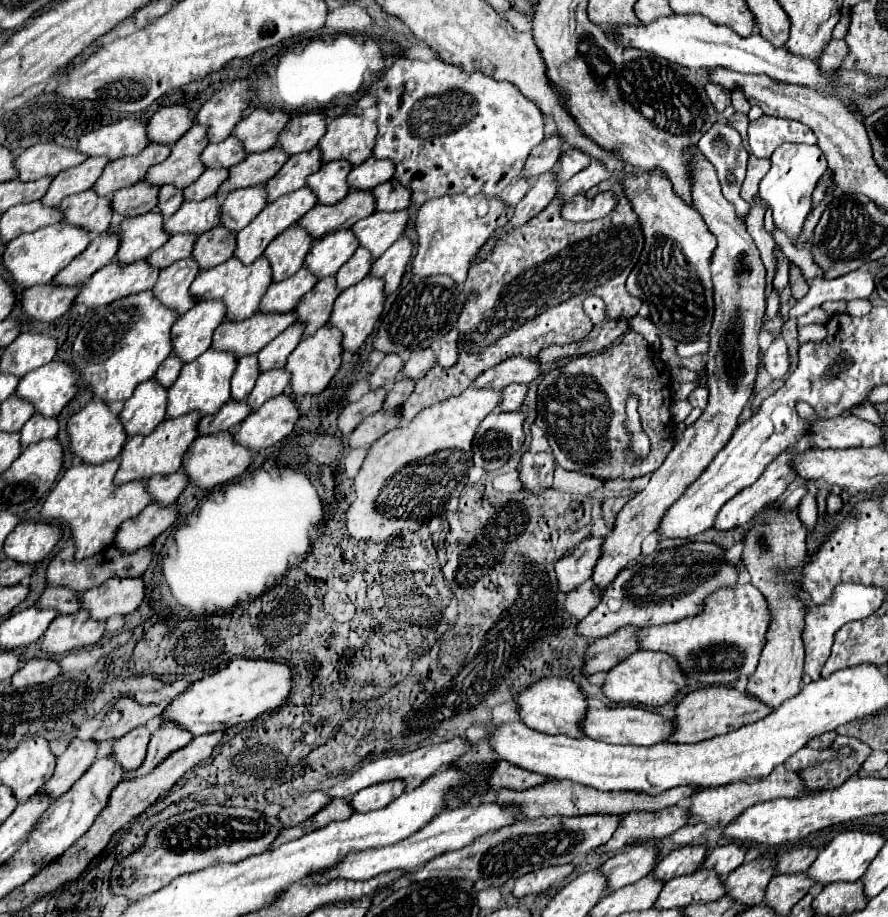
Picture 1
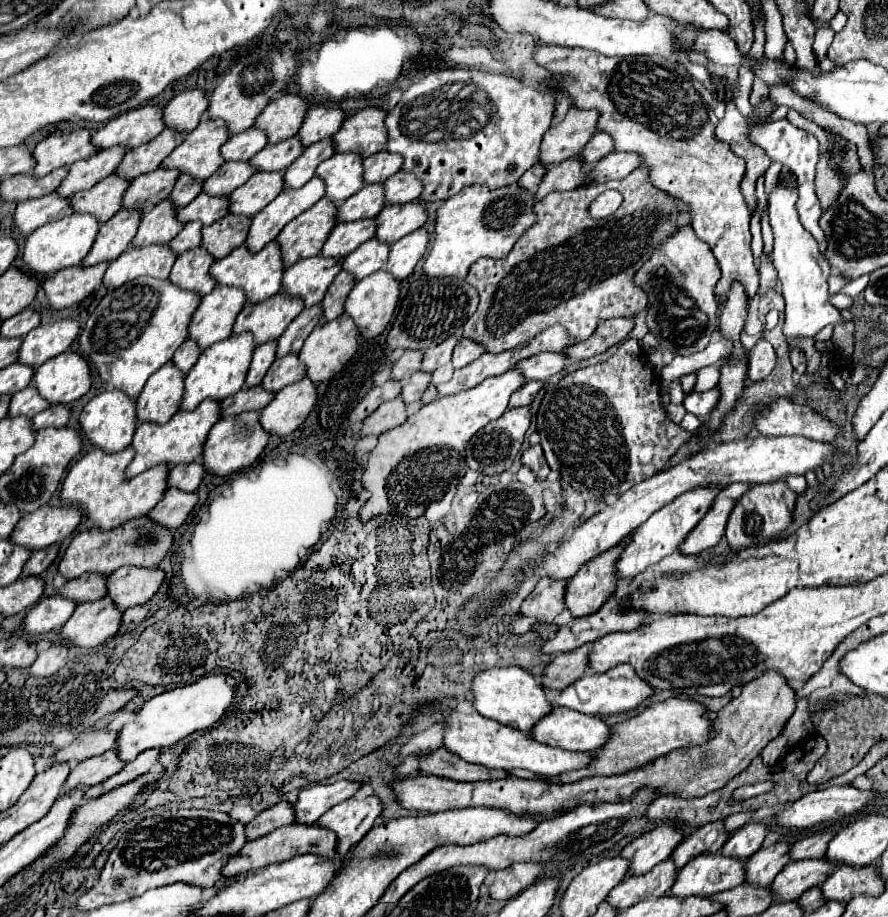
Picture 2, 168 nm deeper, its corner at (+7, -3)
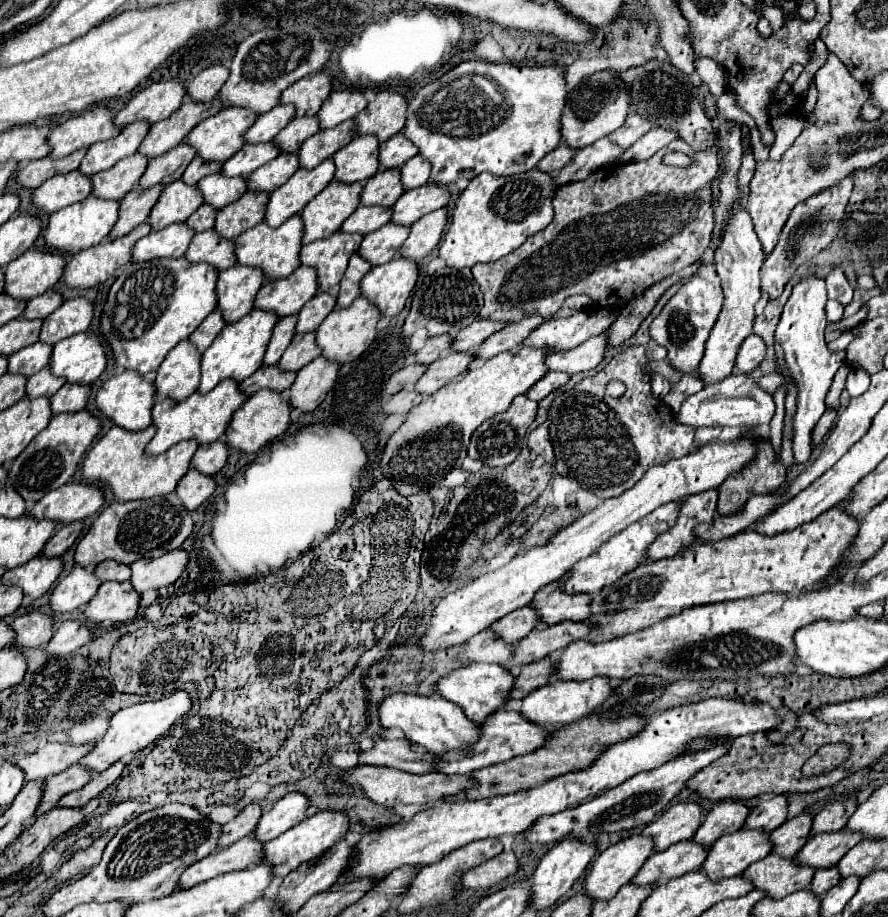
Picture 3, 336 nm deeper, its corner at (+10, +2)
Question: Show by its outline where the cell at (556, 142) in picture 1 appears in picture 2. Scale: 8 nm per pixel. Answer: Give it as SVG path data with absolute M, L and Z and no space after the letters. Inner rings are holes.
M571 107L565 119L559 125L551 125L549 131L543 135L539 147L539 163L551 167L575 157L581 147L589 141L589 137L597 131L595 123L597 113Z

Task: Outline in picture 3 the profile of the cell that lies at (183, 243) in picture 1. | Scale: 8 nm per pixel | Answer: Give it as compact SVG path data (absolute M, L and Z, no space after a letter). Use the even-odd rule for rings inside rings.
M202 204L188 220L186 224L190 228L194 228L196 232L204 232L204 230L210 230L214 226L214 218L216 218L216 208L208 206L208 204Z

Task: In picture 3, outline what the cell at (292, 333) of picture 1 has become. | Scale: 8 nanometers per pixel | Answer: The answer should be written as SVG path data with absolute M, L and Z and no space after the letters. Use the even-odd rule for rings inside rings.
M318 292L314 300L306 302L302 312L298 314L296 332L302 334L302 332L316 330L334 308L336 308L336 296L330 296L328 292Z

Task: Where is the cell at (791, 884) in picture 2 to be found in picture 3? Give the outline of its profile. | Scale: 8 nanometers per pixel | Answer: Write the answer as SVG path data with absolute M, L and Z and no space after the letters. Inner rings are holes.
M846 828L838 832L822 832L806 842L806 846L796 854L796 860L802 860L802 864L810 864L816 870L830 868L836 866L842 856L860 840L860 832L850 832Z

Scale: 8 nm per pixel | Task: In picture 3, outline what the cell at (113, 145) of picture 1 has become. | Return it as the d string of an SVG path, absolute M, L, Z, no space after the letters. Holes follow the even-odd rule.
M178 78L152 82L146 88L138 90L114 120L118 126L128 126L134 120L150 120L150 124L154 124L168 118L184 102L184 98L186 86Z

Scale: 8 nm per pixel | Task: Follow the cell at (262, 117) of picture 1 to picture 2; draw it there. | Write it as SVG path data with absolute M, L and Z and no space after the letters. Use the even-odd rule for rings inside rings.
M281 95L273 99L255 119L255 129L269 137L269 145L297 135L307 113L307 101L297 95Z

